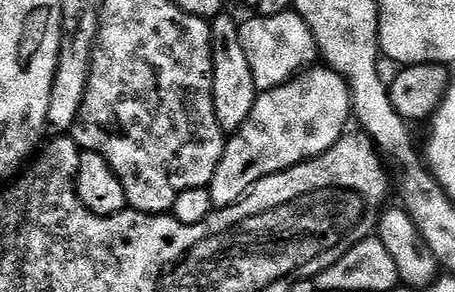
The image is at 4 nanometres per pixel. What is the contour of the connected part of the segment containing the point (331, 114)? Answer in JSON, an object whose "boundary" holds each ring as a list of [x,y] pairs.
{"boundary":[[[327,65],[313,66],[281,87],[261,92],[250,117],[225,142],[224,155],[210,184],[213,204],[231,207],[258,181],[326,154],[345,134],[344,126],[352,118],[352,90],[347,80]]]}

